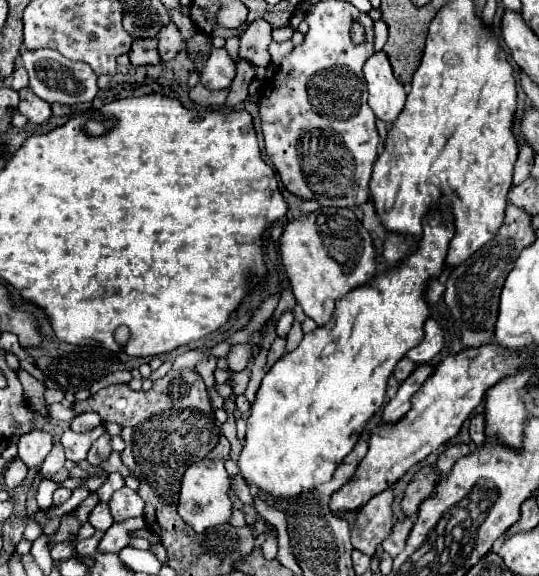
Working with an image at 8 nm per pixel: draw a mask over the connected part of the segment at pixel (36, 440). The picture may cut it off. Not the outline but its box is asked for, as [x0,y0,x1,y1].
[19,429,53,467]

